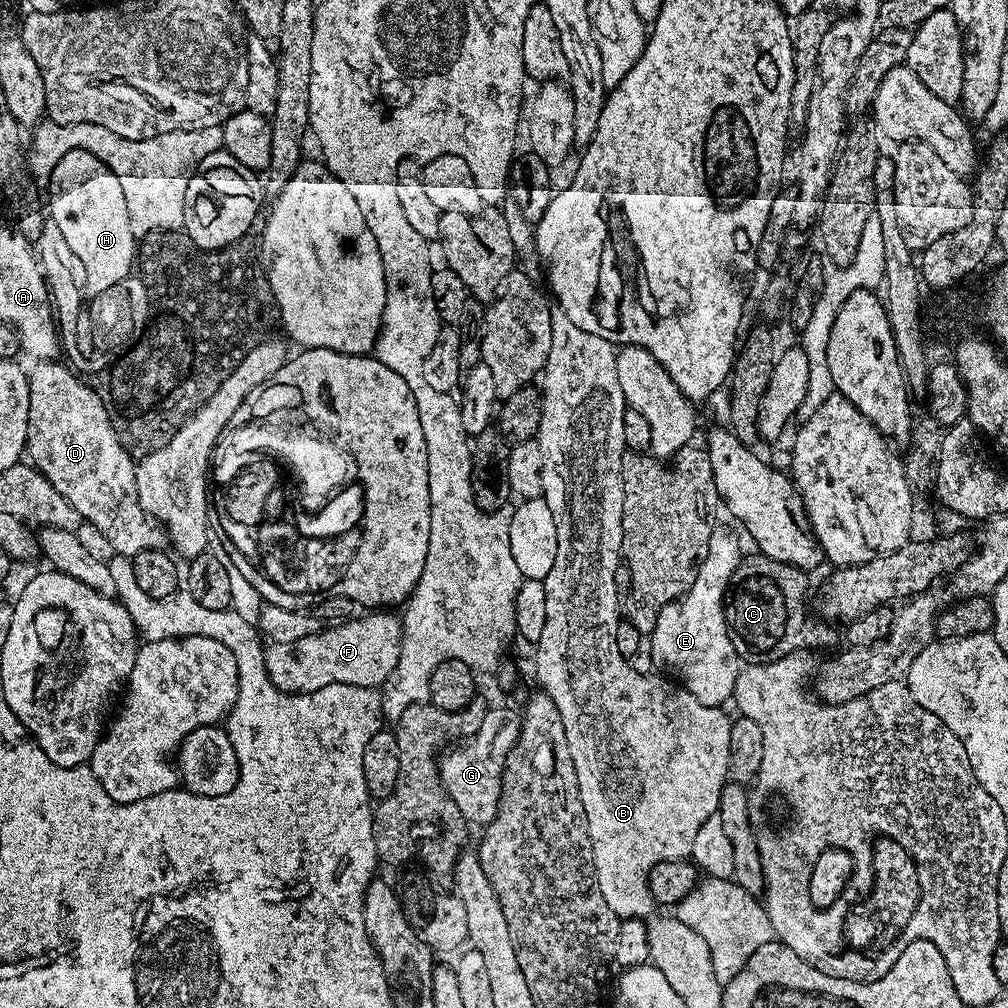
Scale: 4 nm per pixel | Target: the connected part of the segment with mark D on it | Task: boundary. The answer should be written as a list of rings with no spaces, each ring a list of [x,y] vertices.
[[[56,360],[36,362],[28,372],[30,414],[27,459],[33,468],[47,478],[50,486],[54,486],[54,490],[58,490],[58,494],[62,494],[62,498],[66,498],[66,502],[70,502],[70,506],[82,514],[84,521],[92,523],[102,532],[114,553],[131,558],[142,550],[164,548],[166,533],[163,527],[145,514],[138,502],[134,457],[125,450],[118,438],[97,389],[92,384],[83,384],[80,381],[83,379],[71,367],[61,364]]]

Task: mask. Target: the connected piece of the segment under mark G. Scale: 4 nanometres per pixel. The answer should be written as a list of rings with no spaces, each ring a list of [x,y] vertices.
[[[492,708],[485,711],[482,726],[467,742],[449,747],[439,757],[440,783],[469,825],[487,826],[500,809],[500,791],[504,788],[504,763],[520,737],[522,716],[512,708]]]

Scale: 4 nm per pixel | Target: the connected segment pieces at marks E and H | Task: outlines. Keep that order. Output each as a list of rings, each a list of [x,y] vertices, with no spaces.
[[[713,531],[706,558],[698,570],[698,578],[694,578],[694,586],[690,586],[679,602],[660,609],[656,630],[650,636],[655,667],[694,694],[698,702],[715,708],[727,705],[727,700],[729,703],[733,699],[742,667],[740,655],[732,645],[728,623],[724,620],[724,598],[741,559],[742,551],[735,534]]]
[[[70,150],[52,168],[46,187],[47,215],[66,237],[70,250],[82,258],[87,291],[95,294],[110,290],[110,286],[118,286],[118,282],[133,275],[138,260],[138,237],[130,230],[126,194],[122,194],[122,182],[118,182],[115,174],[94,154]]]

